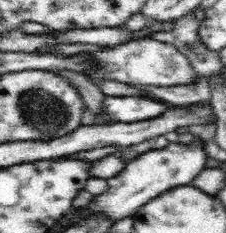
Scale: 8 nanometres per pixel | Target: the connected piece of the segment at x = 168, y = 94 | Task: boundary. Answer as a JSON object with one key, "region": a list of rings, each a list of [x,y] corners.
{"region":[[[197,75],[193,84],[179,85],[172,87],[146,87],[148,92],[155,94],[172,104],[190,104],[190,102],[203,102],[209,96],[209,85],[206,83],[204,76]]]}

